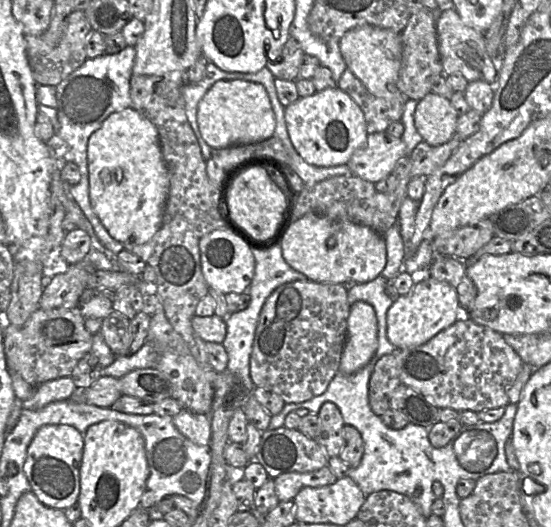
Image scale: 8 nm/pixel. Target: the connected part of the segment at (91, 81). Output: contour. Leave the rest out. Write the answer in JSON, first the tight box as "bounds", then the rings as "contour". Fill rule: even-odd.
{"bounds":[56,47,136,271],"contour":[[[127,47],[116,56],[103,56],[87,60],[79,70],[56,86],[57,113],[60,123],[57,143],[60,149],[67,149],[67,161],[75,163],[81,174],[80,182],[76,186],[69,188],[69,193],[91,223],[100,242],[112,254],[110,257],[92,248],[87,254],[86,261],[95,270],[108,271],[116,269],[115,261],[112,258],[115,258],[125,248],[122,243],[114,240],[109,235],[97,215],[93,212],[90,204],[87,158],[88,141],[91,135],[101,127],[102,123],[111,114],[132,107],[130,90],[136,52],[135,48]]]}

